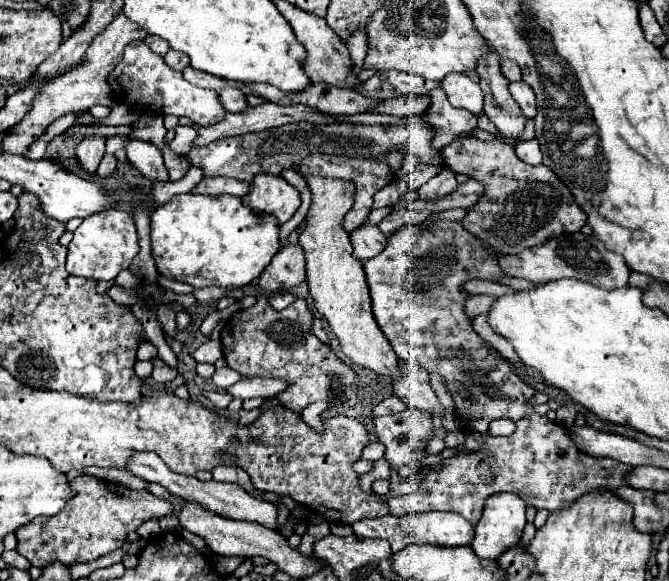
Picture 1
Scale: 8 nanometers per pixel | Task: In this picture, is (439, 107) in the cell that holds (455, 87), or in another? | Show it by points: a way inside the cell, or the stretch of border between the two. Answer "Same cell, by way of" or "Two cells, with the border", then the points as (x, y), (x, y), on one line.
Two cells, with the border (439, 86), (442, 86), (442, 89), (444, 89), (445, 94), (448, 96), (448, 101), (454, 107), (467, 109), (470, 113), (477, 116)

